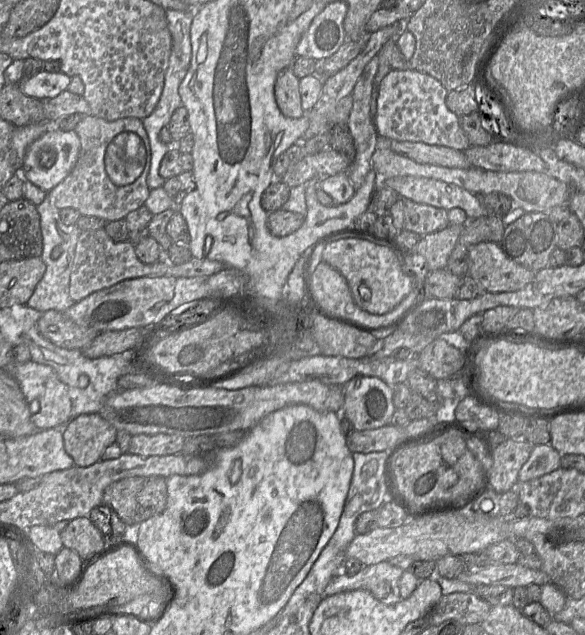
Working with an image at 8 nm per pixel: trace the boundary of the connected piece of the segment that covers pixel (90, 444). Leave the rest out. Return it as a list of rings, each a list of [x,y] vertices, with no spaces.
[[[81,414],[62,427],[64,448],[76,466],[88,467],[101,460],[105,449],[116,441],[117,429],[101,414]]]

